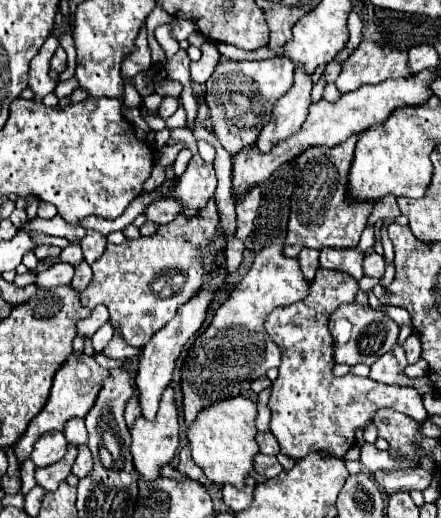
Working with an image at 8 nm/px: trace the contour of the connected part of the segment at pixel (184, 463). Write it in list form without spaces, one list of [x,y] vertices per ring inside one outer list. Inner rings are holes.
[[[185,444],[179,452],[179,472],[185,472],[189,478],[193,480],[201,480],[203,478],[203,470],[193,462],[191,458],[191,452],[189,452],[189,444]]]

